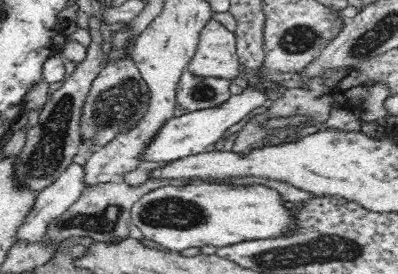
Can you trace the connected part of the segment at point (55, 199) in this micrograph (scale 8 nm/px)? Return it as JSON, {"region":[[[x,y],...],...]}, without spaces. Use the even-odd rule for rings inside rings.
{"region":[[[72,163],[47,189],[38,192],[30,215],[26,215],[22,227],[18,227],[17,241],[40,241],[47,226],[80,199],[86,189],[84,176],[84,168]]]}

